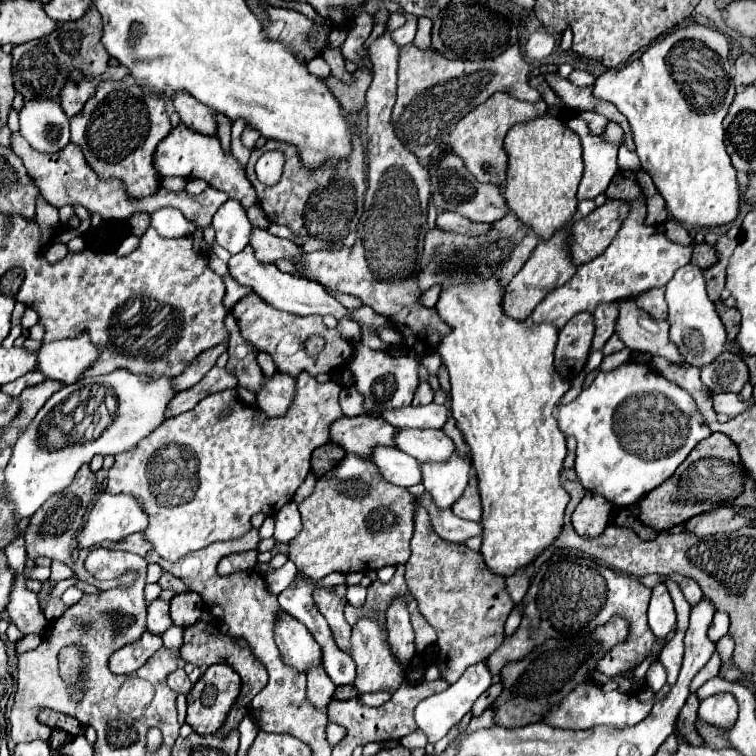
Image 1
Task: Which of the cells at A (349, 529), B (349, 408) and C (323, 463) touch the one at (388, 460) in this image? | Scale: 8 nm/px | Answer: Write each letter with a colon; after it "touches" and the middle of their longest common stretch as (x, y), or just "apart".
A: touches (382, 475)
B: apart
C: apart

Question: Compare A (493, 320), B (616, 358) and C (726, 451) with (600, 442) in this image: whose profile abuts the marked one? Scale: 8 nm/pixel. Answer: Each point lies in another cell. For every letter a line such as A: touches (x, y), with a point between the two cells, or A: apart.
A: touches (557, 422)
B: touches (613, 368)
C: touches (675, 470)

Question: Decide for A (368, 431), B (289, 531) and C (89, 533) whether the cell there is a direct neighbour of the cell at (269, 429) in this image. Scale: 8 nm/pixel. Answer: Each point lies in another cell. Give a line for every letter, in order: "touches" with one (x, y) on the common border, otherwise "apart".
A: touches (328, 427)
B: touches (282, 506)
C: touches (136, 500)

